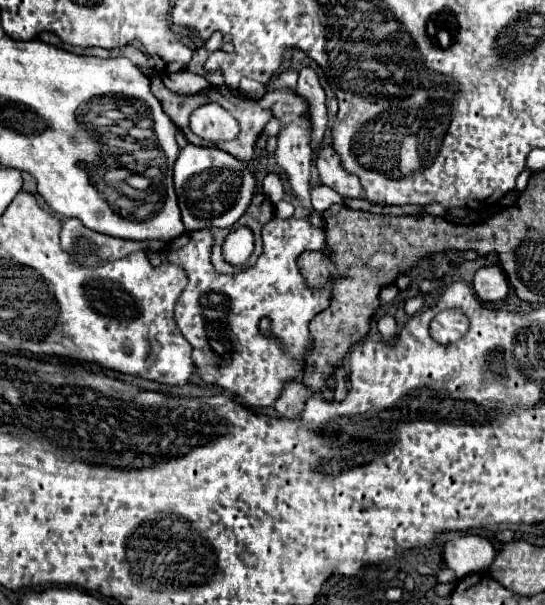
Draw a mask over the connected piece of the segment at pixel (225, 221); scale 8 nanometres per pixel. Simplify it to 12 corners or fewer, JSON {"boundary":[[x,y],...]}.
{"boundary":[[216,147],[180,149],[174,185],[186,231],[234,225],[252,173]]}

